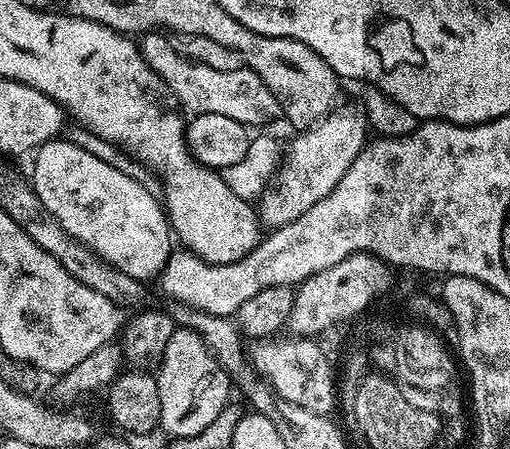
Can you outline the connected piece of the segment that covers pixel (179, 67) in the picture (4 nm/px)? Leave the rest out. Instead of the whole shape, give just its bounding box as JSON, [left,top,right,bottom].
[141,32,280,128]

